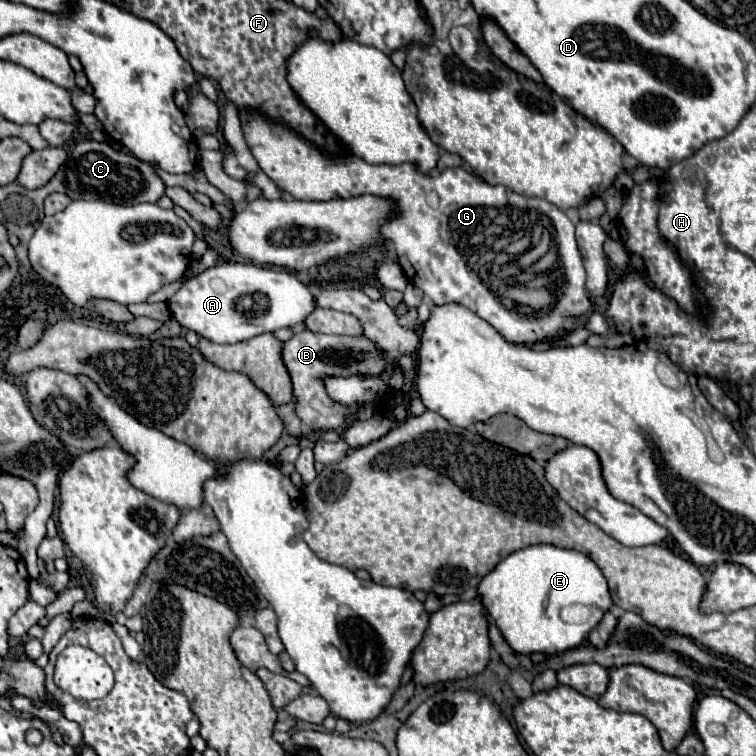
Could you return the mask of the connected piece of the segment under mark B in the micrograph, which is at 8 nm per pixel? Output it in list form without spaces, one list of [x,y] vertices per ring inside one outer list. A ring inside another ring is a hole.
[[[309,330],[293,334],[291,340],[283,342],[281,358],[293,382],[295,412],[301,418],[301,422],[313,432],[335,430],[343,424],[347,416],[347,410],[327,396],[321,384],[323,376],[329,376],[329,374],[349,376],[351,372],[381,376],[383,370],[387,368],[385,354],[365,336],[327,336],[327,334],[317,334]]]

